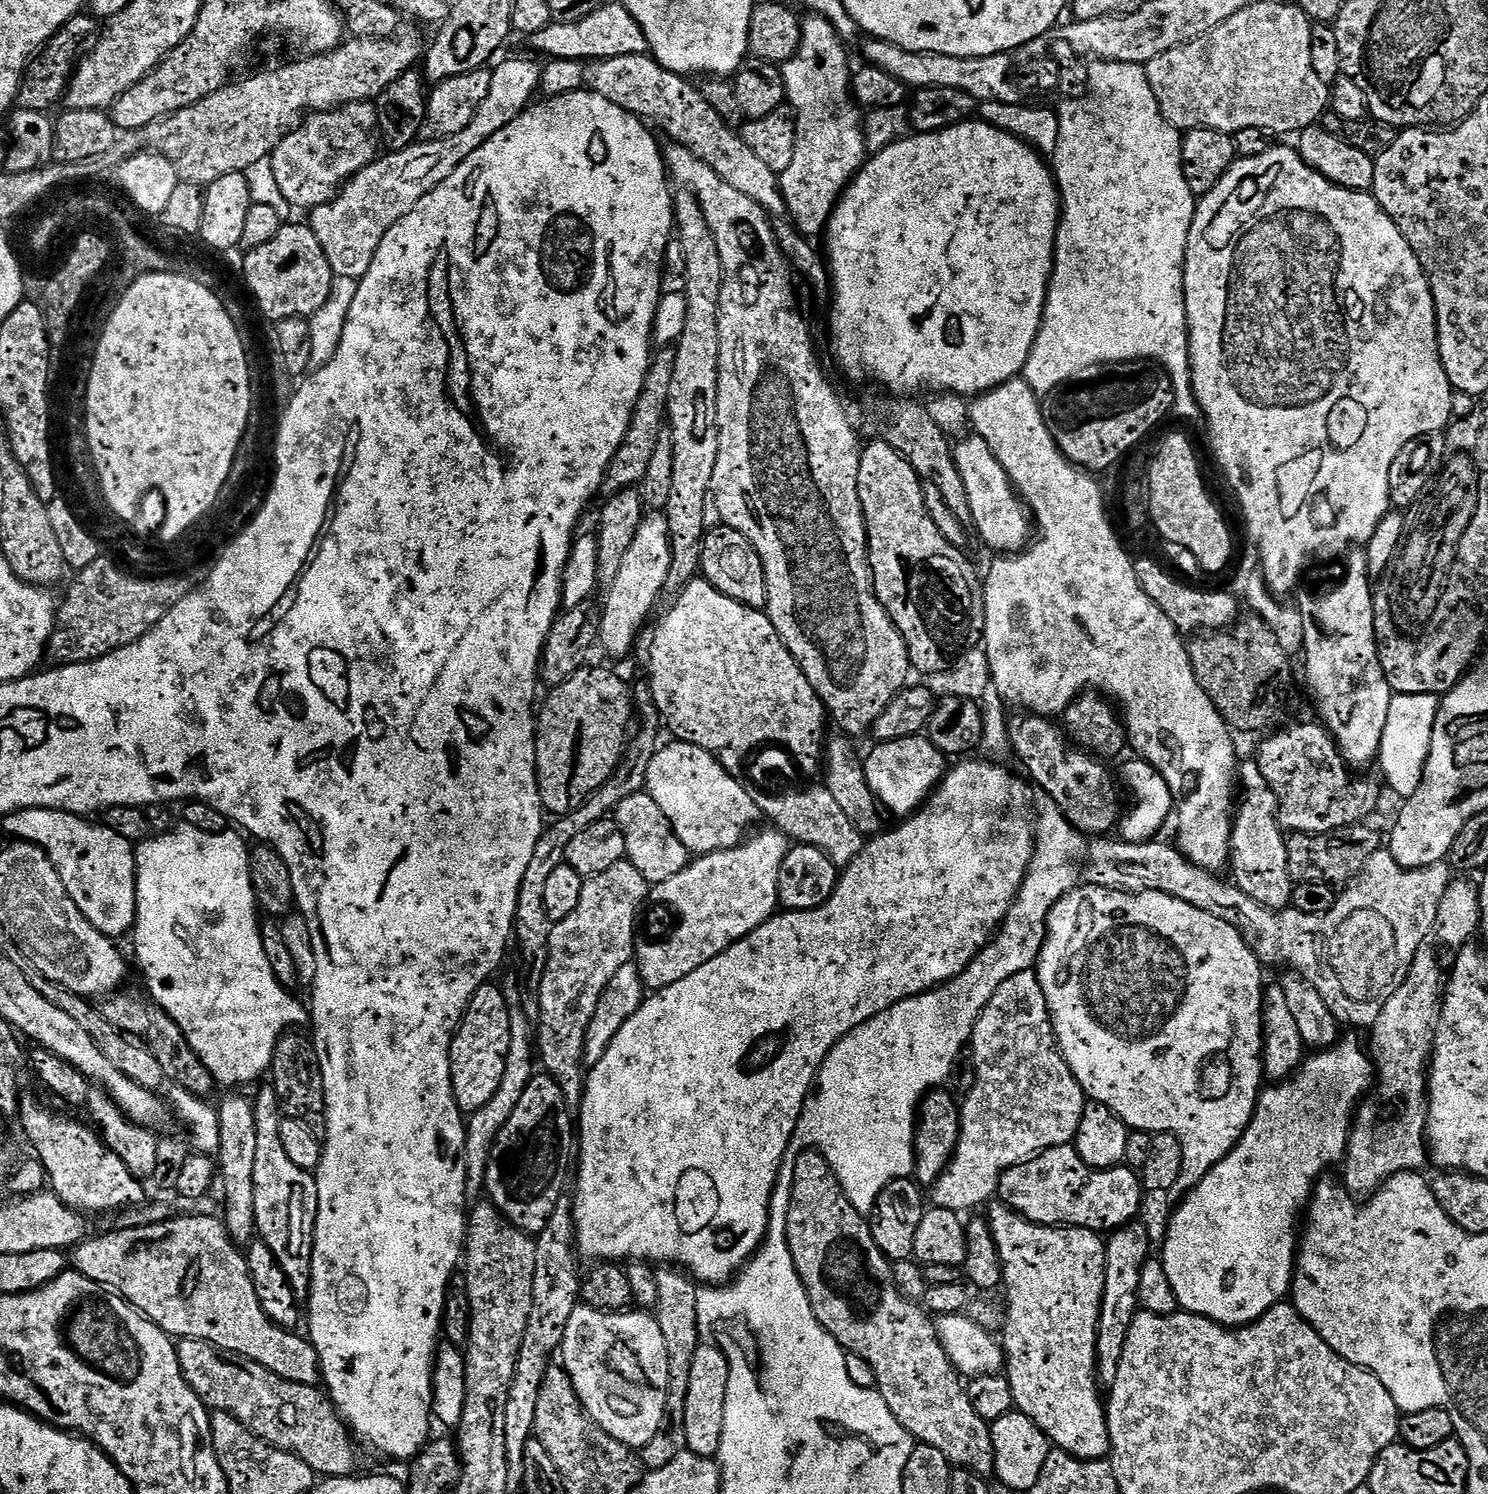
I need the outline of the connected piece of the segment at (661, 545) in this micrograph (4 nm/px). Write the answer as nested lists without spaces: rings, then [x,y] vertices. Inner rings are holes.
[[[660,514],[645,515],[638,526],[638,534],[634,534],[634,543],[630,545],[630,550],[626,550],[626,558],[622,558],[622,570],[618,570],[618,578],[614,578],[607,589],[608,597],[602,600],[598,644],[604,647],[606,655],[616,660],[631,652],[633,655],[638,637],[649,623],[648,615],[655,610],[656,603],[662,597],[671,561],[667,519]]]

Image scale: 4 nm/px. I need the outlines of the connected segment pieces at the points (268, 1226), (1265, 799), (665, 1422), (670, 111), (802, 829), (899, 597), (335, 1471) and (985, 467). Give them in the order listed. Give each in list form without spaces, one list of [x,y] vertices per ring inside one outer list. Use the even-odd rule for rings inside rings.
[[[264,1086],[252,1105],[254,1122],[258,1126],[258,1146],[254,1157],[254,1214],[256,1215],[256,1231],[259,1239],[278,1258],[278,1266],[282,1266],[282,1274],[290,1282],[296,1299],[304,1302],[308,1299],[308,1289],[312,1286],[312,1247],[316,1237],[316,1215],[318,1214],[318,1186],[315,1175],[290,1162],[286,1150],[282,1147],[282,1138],[278,1131],[282,1119],[278,1094],[270,1086]]]
[[[1254,762],[1241,763],[1238,768],[1238,776],[1242,781],[1242,795],[1239,797],[1238,807],[1235,809],[1232,818],[1230,873],[1232,872],[1233,877],[1231,876],[1231,879],[1236,887],[1242,890],[1242,894],[1254,898],[1262,906],[1277,910],[1287,908],[1292,903],[1294,881],[1288,865],[1288,842],[1285,833],[1280,827],[1280,822],[1276,818],[1276,799],[1266,782],[1266,778],[1262,778],[1260,767]]]
[[[660,1266],[655,1269],[655,1273],[658,1282],[658,1302],[654,1309],[654,1315],[662,1330],[662,1342],[666,1342],[668,1393],[666,1394],[666,1410],[662,1418],[662,1426],[658,1426],[654,1438],[650,1438],[650,1442],[646,1442],[646,1446],[639,1449],[638,1452],[643,1467],[648,1470],[661,1468],[668,1465],[669,1462],[674,1462],[674,1458],[678,1458],[678,1454],[682,1454],[686,1450],[686,1426],[684,1423],[686,1422],[686,1390],[690,1388],[690,1362],[694,1362],[694,1350],[698,1350],[698,1346],[702,1342],[698,1326],[697,1281],[676,1266]]]
[[[622,54],[618,58],[589,63],[586,68],[586,84],[591,91],[602,94],[602,98],[614,102],[614,106],[622,106],[622,110],[634,113],[641,120],[651,122],[657,129],[660,127],[671,143],[681,144],[702,158],[714,174],[734,190],[753,198],[773,219],[783,219],[787,207],[779,175],[770,170],[731,125],[726,124],[718,110],[706,102],[699,87],[692,83],[691,79],[663,68],[651,54]]]
[[[820,782],[806,787],[800,794],[787,796],[785,799],[769,799],[767,796],[755,796],[754,802],[758,806],[761,817],[769,820],[771,827],[788,837],[789,841],[796,844],[814,846],[822,850],[838,866],[849,864],[852,859],[864,848],[865,837],[846,818],[846,813],[838,807],[834,794]]]
[[[876,438],[873,444],[865,443],[860,454],[860,465],[858,466],[858,498],[862,502],[862,514],[864,515],[864,525],[868,531],[868,565],[872,571],[872,588],[876,591],[878,602],[886,610],[886,614],[894,622],[894,626],[902,634],[902,638],[908,647],[908,663],[913,669],[924,672],[925,677],[932,676],[935,672],[945,672],[963,652],[977,647],[984,639],[984,586],[981,573],[976,573],[976,568],[967,560],[965,549],[955,548],[949,540],[944,537],[942,530],[934,522],[930,510],[926,506],[924,497],[924,484],[920,475],[910,466],[910,462],[894,446],[890,446],[883,438]]]
[[[180,1340],[176,1344],[176,1353],[186,1382],[194,1390],[194,1394],[198,1394],[205,1408],[238,1418],[238,1422],[242,1422],[242,1426],[246,1426],[259,1440],[265,1440],[267,1444],[302,1458],[306,1466],[316,1471],[317,1477],[351,1476],[357,1471],[357,1441],[336,1407],[332,1405],[332,1401],[319,1387],[311,1388],[278,1378],[278,1374],[258,1366],[258,1362],[248,1360],[244,1356],[225,1354],[213,1344],[207,1344],[205,1340]]]
[[[969,434],[953,447],[952,453],[958,466],[958,474],[962,474],[962,482],[966,485],[966,498],[970,498],[971,527],[976,528],[977,534],[996,551],[996,554],[1023,552],[1033,539],[1034,520],[1028,505],[1020,499],[1012,479],[1006,474],[1006,470],[1002,470],[998,458],[994,458],[990,446],[986,446],[981,436]]]

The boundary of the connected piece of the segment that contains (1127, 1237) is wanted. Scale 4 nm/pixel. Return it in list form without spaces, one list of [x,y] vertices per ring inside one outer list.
[[[1140,1222],[1125,1224],[1107,1237],[1104,1245],[1104,1293],[1100,1307],[1100,1321],[1096,1335],[1096,1379],[1101,1385],[1111,1386],[1118,1378],[1118,1362],[1122,1362],[1122,1349],[1126,1346],[1126,1334],[1134,1322],[1140,1307],[1140,1283],[1144,1263],[1153,1255],[1152,1240]]]

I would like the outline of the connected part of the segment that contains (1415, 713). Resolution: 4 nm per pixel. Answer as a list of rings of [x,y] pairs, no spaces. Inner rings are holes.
[[[1430,694],[1393,695],[1390,715],[1386,718],[1386,730],[1382,730],[1382,746],[1378,765],[1384,771],[1384,780],[1399,798],[1407,798],[1418,790],[1424,781],[1426,762],[1430,754],[1430,742],[1434,734],[1434,718],[1440,709],[1441,697]]]

